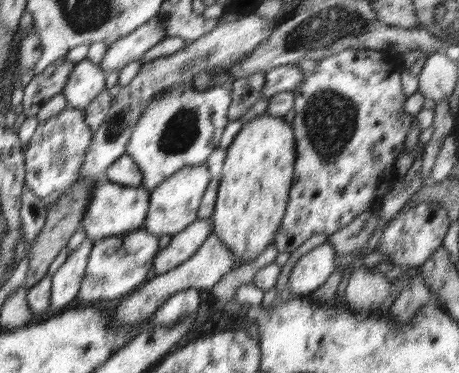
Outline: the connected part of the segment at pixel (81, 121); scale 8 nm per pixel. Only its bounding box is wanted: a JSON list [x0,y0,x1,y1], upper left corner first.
[24,109,94,207]

